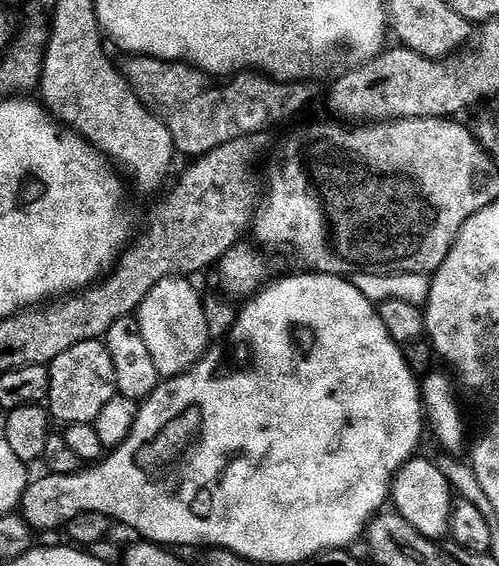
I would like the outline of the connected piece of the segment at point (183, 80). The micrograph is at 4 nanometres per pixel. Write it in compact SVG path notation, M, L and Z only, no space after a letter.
M128 54L123 58L125 60L119 61L118 68L131 86L132 93L161 120L166 130L170 130L175 151L185 152L188 158L199 158L207 152L217 152L222 146L235 140L263 133L267 124L280 124L283 120L290 119L316 96L308 82L274 80L255 70L238 72L231 78L219 80L209 76L201 68L193 68L188 62L159 60L153 56L135 54Z

